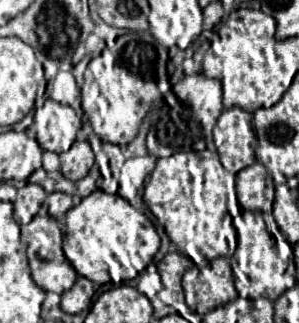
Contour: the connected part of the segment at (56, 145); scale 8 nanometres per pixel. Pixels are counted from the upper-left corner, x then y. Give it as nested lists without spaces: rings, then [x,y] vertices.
[[[47,99],[45,105],[35,111],[35,127],[37,143],[43,151],[63,153],[73,145],[75,135],[81,129],[81,119],[69,105]]]

